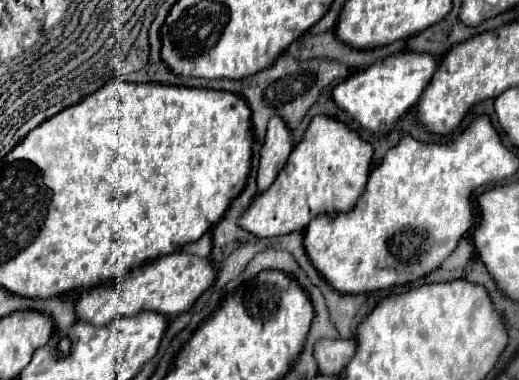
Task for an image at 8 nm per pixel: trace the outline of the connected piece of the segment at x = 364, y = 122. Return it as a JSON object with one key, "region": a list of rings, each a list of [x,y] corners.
{"region":[[[399,52],[383,60],[377,60],[369,68],[341,80],[331,90],[331,98],[339,110],[347,112],[365,130],[387,134],[393,128],[393,124],[399,120],[399,116],[417,104],[423,88],[435,74],[435,68],[437,60],[431,54]]]}

